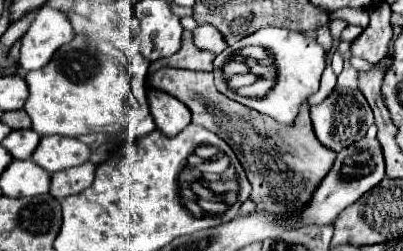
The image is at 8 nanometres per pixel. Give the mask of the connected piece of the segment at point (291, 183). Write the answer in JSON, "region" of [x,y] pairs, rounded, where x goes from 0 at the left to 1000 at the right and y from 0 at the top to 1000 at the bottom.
{"region":[[[395,275],[370,307],[370,347],[449,386],[479,450],[479,490],[519,506],[573,578],[628,737],[623,793],[638,809],[638,833],[667,833],[667,849],[727,849],[727,833],[747,833],[747,817],[767,801],[767,769],[787,753],[787,721],[816,689],[831,641],[831,610],[806,594],[777,530],[762,402],[742,426],[742,458],[722,498],[697,498],[543,371],[529,339],[529,291]]]}

